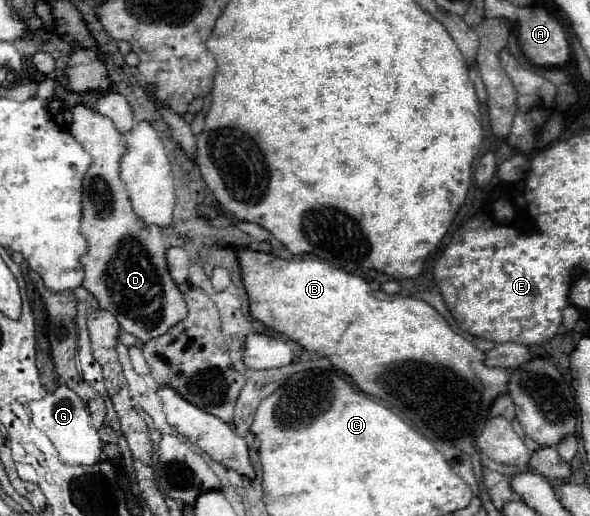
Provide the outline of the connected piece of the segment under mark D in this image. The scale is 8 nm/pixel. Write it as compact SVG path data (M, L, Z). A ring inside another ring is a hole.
M75 105L71 111L73 121L69 131L93 157L93 165L83 181L81 233L89 241L89 251L81 257L85 267L83 287L97 297L101 309L115 315L123 331L147 343L187 315L183 295L167 271L163 229L145 225L133 213L125 183L119 179L119 159L125 145L113 121L85 105Z

